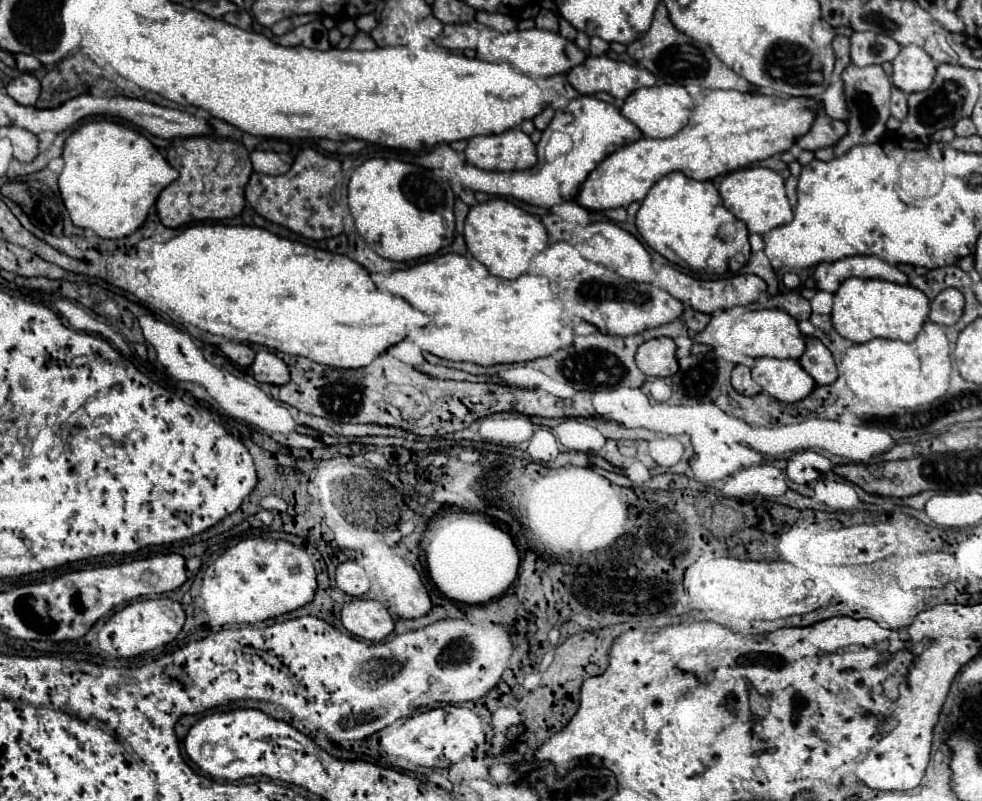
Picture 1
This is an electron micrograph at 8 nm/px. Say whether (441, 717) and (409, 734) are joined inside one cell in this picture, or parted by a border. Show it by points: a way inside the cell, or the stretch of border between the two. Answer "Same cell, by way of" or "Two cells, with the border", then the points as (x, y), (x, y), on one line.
Same cell, by way of (424, 721)

